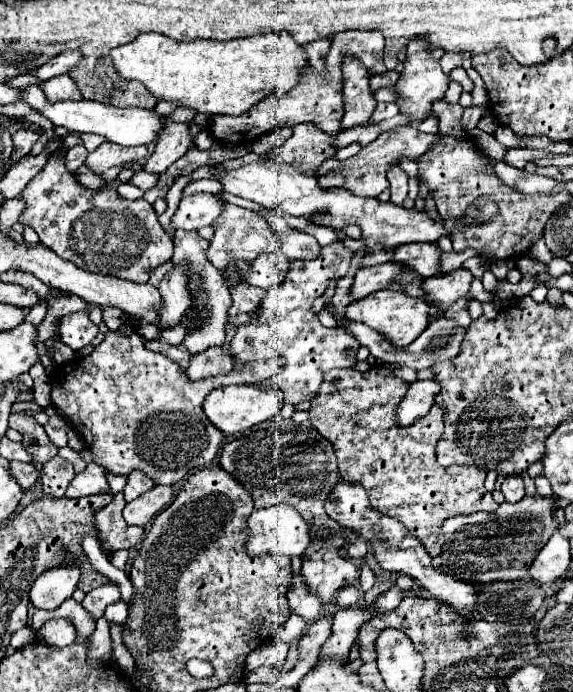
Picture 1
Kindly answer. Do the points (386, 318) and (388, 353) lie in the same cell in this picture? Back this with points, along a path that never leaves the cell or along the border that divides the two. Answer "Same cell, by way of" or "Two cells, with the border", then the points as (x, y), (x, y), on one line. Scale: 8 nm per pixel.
Two cells, with the border (345, 315), (350, 320), (367, 324), (397, 347), (409, 346), (428, 328), (432, 317)

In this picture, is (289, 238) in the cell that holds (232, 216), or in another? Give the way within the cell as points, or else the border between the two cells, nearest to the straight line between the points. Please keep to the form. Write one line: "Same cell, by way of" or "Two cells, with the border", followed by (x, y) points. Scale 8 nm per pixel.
Two cells, with the border (255, 213), (255, 215), (267, 220), (267, 223), (271, 226), (271, 231), (274, 231), (275, 237), (279, 240), (281, 251)

